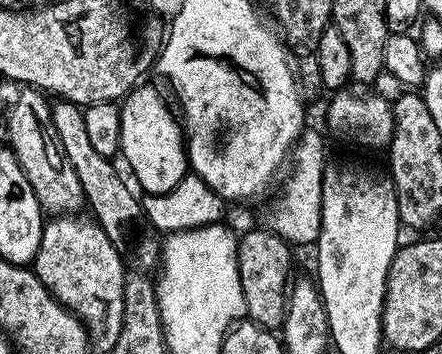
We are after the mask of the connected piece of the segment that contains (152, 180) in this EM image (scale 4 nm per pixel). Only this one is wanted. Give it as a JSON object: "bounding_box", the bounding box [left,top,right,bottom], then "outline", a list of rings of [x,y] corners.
{"bounding_box":[120,84,190,194],"outline":[[[138,84],[133,92],[120,102],[120,156],[125,157],[134,179],[142,185],[146,194],[162,194],[175,188],[190,172],[187,137],[174,110],[169,110],[164,99],[151,86],[145,84]]]}

